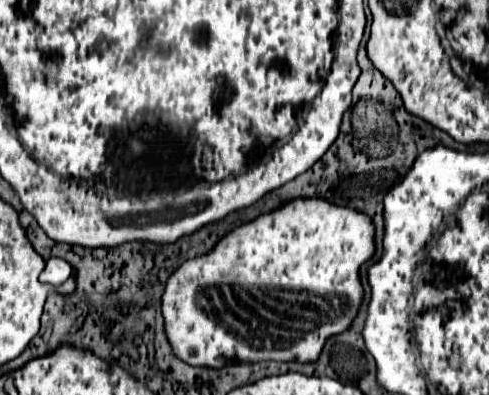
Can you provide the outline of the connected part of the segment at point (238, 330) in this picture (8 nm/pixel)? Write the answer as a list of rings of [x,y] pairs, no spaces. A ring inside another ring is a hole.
[[[316,198],[292,200],[284,208],[232,230],[212,252],[184,262],[168,278],[162,296],[166,336],[176,356],[192,366],[222,368],[222,356],[240,362],[314,362],[326,338],[344,332],[358,314],[362,302],[358,268],[372,254],[374,226],[366,214]]]

